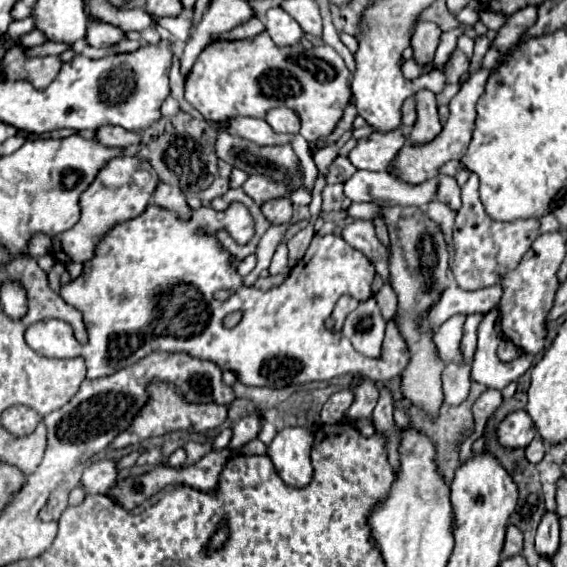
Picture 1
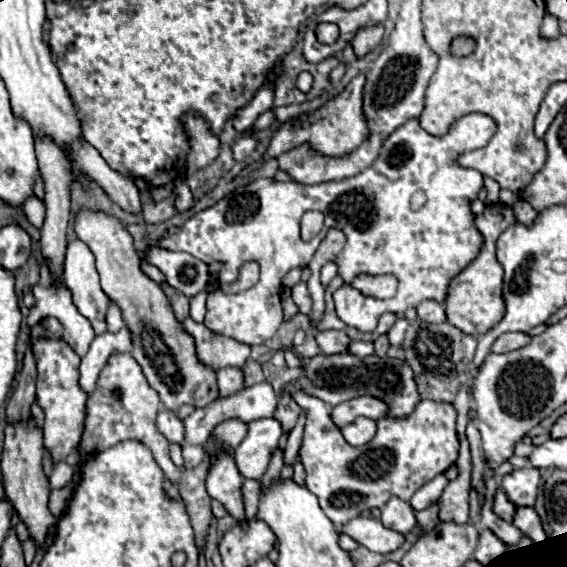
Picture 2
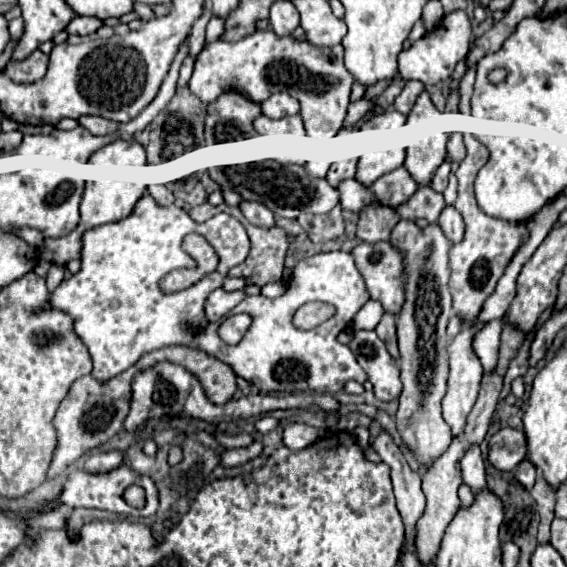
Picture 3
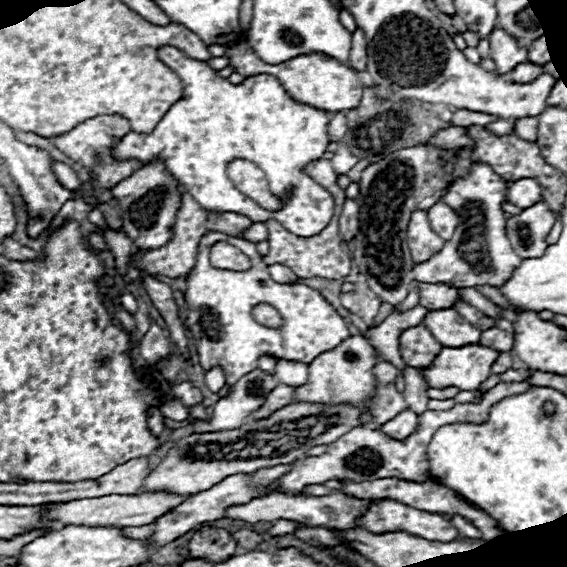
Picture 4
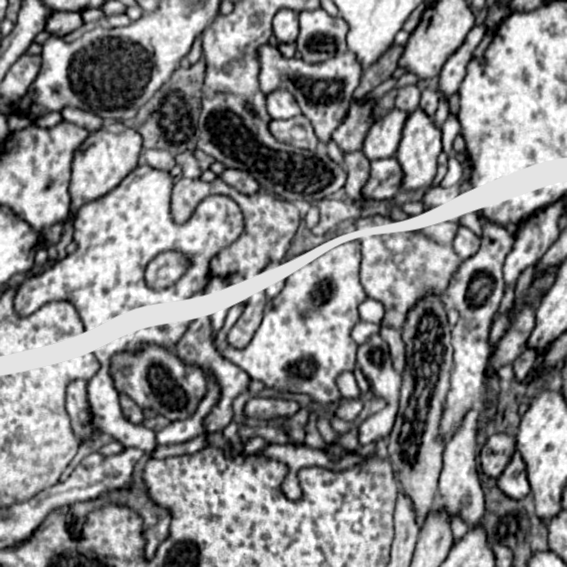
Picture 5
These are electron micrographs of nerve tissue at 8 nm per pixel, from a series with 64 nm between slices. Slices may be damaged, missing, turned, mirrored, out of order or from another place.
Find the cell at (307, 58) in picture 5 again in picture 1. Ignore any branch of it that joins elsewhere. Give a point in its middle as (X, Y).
(305, 10)

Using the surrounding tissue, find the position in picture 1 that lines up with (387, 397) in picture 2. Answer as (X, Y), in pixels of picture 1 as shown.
(244, 134)

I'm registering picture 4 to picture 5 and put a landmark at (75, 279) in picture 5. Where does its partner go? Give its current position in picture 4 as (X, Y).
(208, 90)

